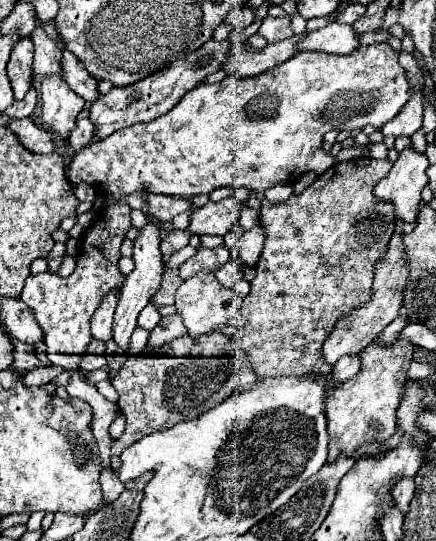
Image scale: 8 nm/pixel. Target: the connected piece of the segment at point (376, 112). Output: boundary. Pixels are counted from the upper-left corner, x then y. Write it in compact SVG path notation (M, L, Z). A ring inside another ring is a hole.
M388 44L358 48L350 56L326 52L298 52L288 62L254 78L228 76L222 82L200 84L170 110L148 124L136 124L114 132L110 138L92 142L74 154L66 168L72 186L88 184L104 192L110 200L132 192L166 194L192 200L196 194L210 194L220 186L242 186L264 194L278 182L294 182L304 172L322 174L332 166L332 156L322 152L322 138L330 130L356 130L372 124L382 128L410 98L406 72L398 64L398 54Z

